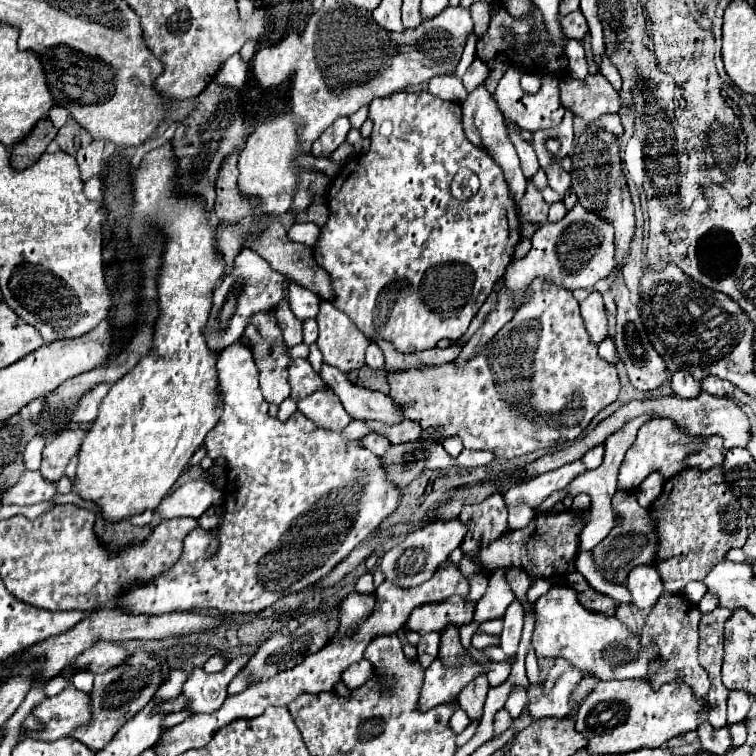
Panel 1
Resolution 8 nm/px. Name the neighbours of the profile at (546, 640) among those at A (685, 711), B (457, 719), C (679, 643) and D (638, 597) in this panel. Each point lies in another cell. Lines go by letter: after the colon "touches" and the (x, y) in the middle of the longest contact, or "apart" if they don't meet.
A: touches (622, 678)
B: apart
C: touches (648, 645)
D: apart

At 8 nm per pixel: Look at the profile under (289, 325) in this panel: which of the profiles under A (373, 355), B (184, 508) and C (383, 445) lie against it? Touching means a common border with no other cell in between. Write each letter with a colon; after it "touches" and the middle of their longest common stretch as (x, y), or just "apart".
A: apart
B: apart
C: apart

